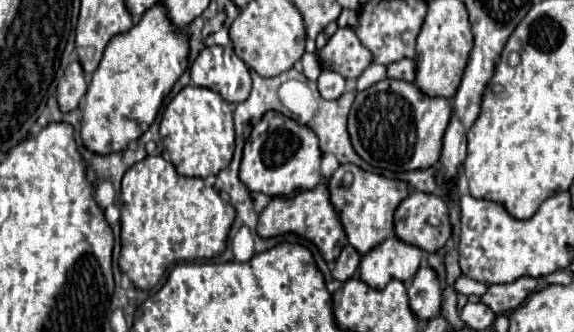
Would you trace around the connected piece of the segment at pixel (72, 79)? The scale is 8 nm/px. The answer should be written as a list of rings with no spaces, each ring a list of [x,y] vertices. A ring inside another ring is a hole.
[[[75,59],[67,65],[63,77],[57,85],[57,101],[61,105],[61,111],[71,111],[79,105],[81,97],[87,91],[87,77],[83,73],[81,63]]]

